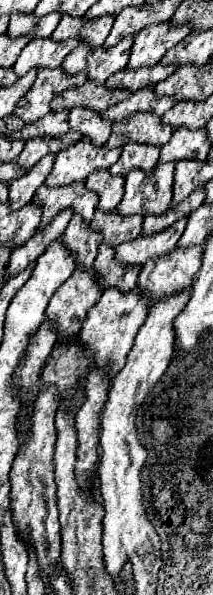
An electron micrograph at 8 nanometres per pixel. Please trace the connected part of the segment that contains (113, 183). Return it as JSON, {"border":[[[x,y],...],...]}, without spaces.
{"border":[[[95,171],[87,177],[85,187],[99,195],[97,209],[103,213],[113,213],[123,199],[123,177],[111,177],[109,171]]]}

